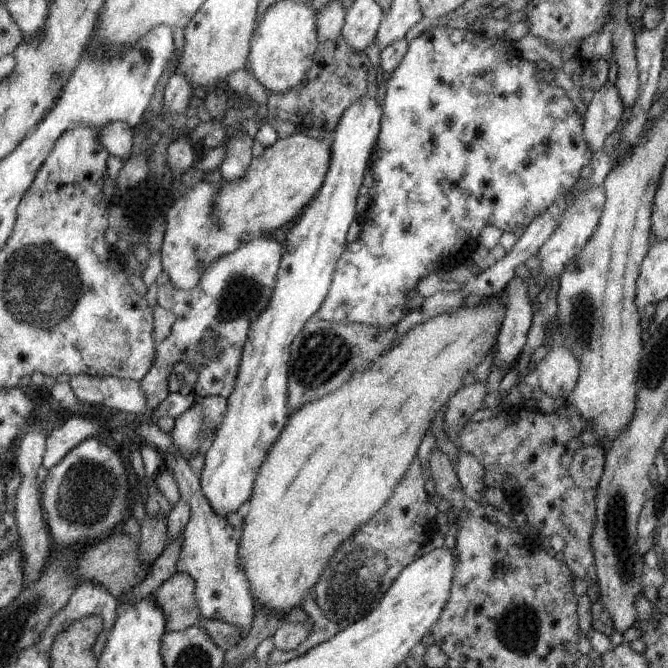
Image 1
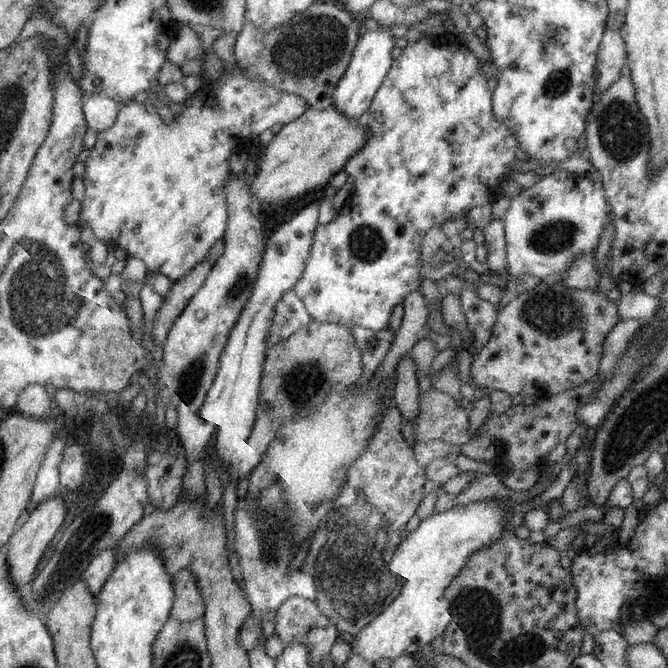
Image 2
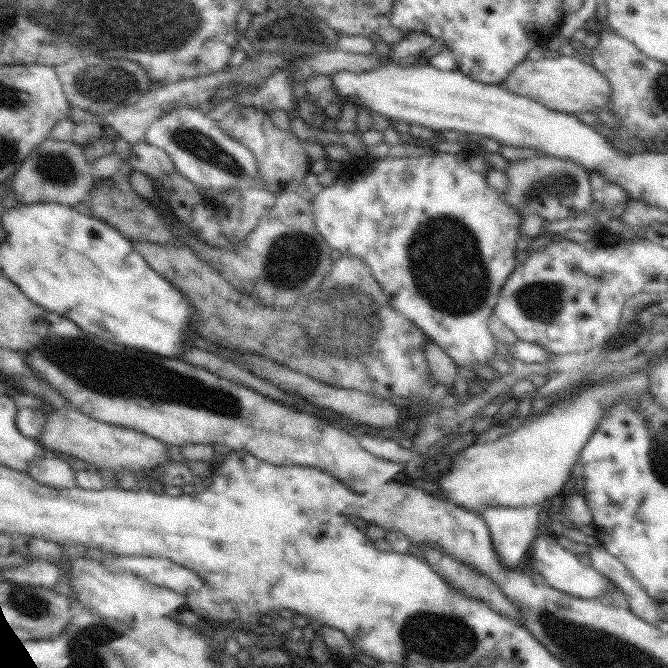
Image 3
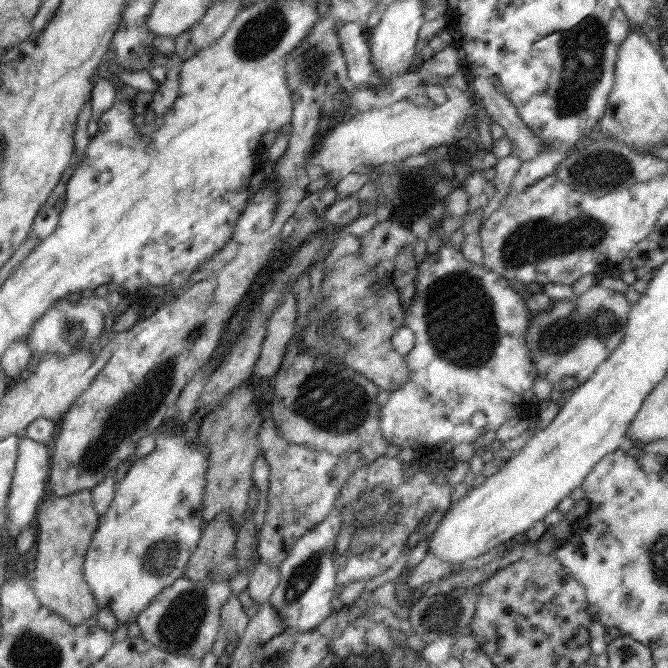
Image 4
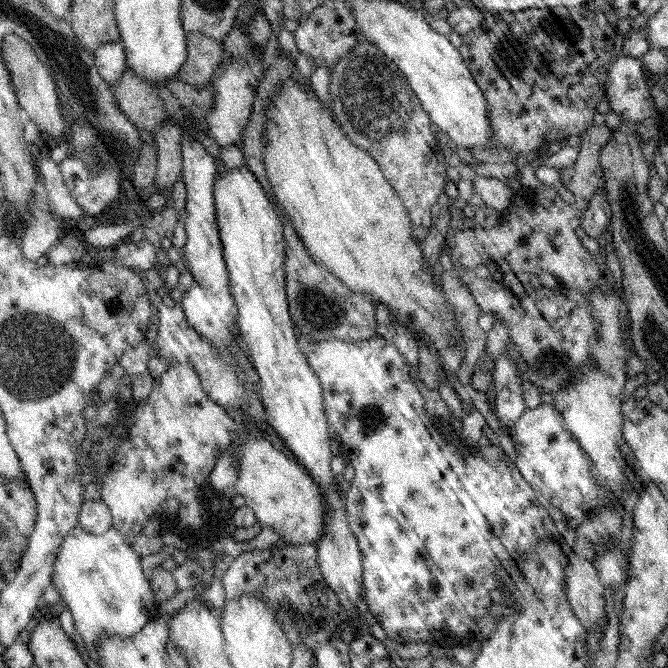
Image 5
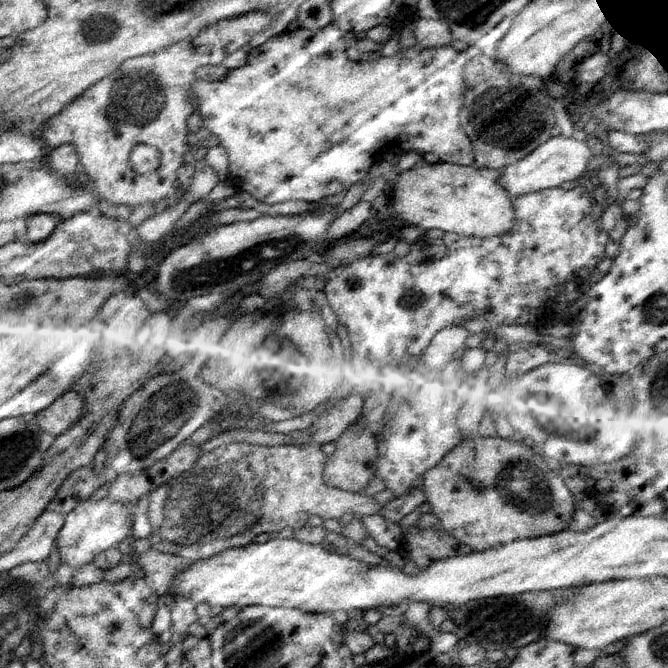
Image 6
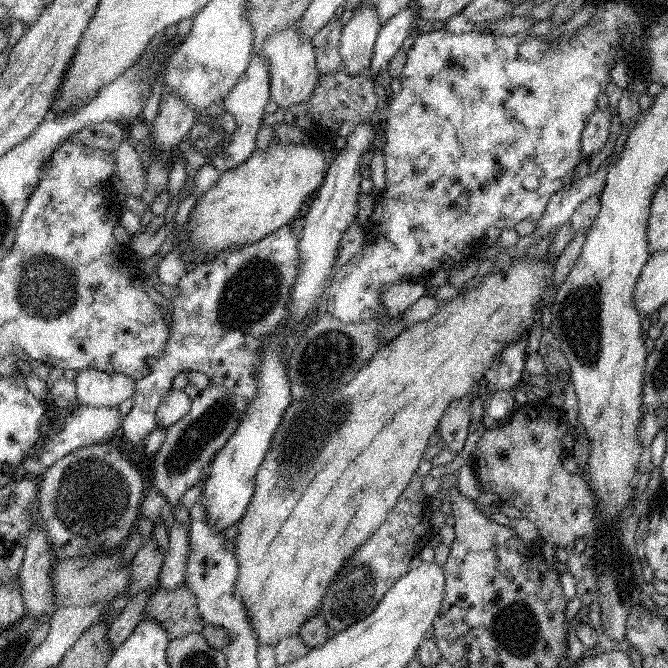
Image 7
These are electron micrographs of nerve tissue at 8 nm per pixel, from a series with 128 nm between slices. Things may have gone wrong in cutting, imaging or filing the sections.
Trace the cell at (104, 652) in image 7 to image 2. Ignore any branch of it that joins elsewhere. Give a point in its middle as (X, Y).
(70, 621)

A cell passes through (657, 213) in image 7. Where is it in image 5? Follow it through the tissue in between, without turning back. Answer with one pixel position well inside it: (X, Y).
(662, 537)

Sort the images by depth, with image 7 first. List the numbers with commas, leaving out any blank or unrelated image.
7, 1, 5, 2, 6, 4, 3

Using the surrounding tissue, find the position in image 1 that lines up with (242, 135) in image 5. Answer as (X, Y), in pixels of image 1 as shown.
(226, 524)

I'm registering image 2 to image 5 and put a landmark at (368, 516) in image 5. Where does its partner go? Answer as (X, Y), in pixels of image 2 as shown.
(376, 148)

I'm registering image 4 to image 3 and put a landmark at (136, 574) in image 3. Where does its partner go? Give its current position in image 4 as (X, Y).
(11, 247)

